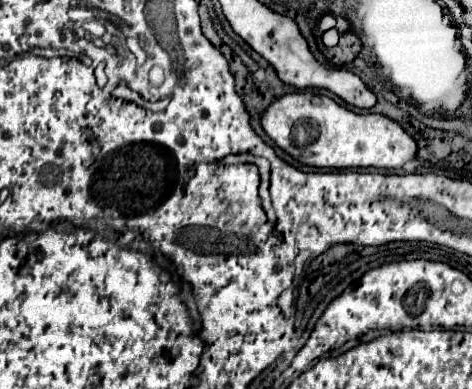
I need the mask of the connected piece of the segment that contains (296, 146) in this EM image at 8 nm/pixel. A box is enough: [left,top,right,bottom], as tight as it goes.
[261,94,417,168]

